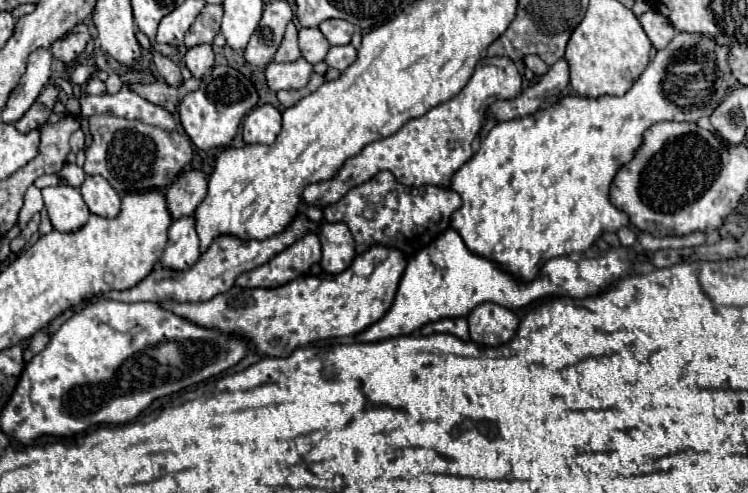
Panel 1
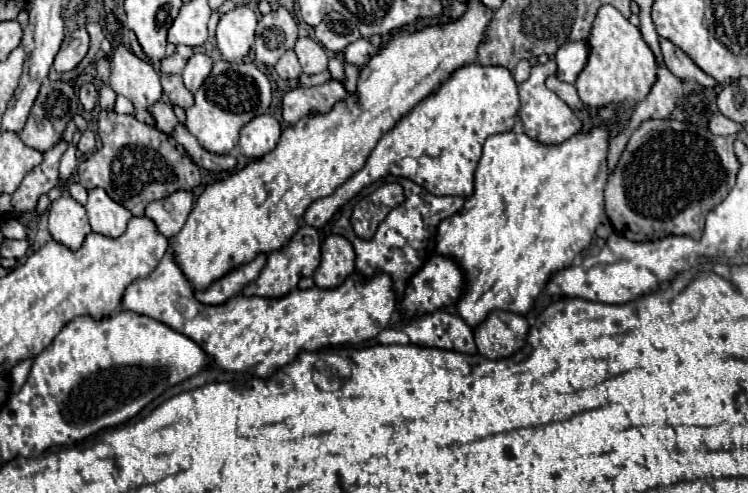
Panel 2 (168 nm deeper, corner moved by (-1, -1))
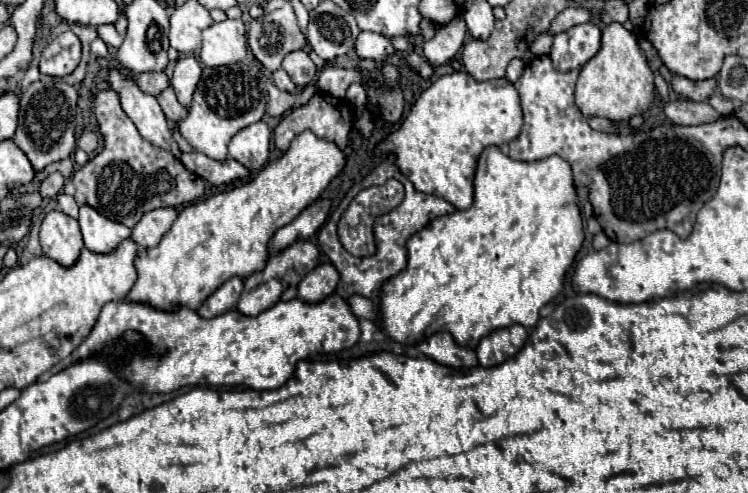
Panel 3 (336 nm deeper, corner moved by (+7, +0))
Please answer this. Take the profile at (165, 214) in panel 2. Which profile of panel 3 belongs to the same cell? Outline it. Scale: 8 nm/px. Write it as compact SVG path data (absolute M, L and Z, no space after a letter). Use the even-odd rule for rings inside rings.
M156 208L152 212L146 212L136 224L136 228L132 230L132 240L140 248L156 246L164 238L164 234L170 230L176 216L178 216L176 208Z

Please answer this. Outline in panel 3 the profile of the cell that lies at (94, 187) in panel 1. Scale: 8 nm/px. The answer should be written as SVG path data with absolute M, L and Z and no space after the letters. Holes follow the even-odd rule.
M88 204L80 206L80 228L84 236L84 246L92 252L112 252L124 238L130 238L130 228L124 224L116 224L114 220L108 220L106 216L100 216L94 208L88 208Z

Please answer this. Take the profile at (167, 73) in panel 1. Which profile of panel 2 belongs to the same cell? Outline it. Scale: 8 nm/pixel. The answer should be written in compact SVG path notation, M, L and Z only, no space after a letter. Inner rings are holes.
M176 75L176 77L162 77L162 89L164 89L164 95L170 99L172 105L178 105L182 109L188 109L188 107L194 105L194 97L184 87L184 81L182 81L180 75Z

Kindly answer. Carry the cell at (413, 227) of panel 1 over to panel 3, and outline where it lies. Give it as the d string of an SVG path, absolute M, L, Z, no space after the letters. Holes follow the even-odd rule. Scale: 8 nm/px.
M384 158L382 162L378 162L378 166L374 166L374 169L360 182L355 183L347 192L345 197L339 203L338 207L331 213L330 218L326 220L326 224L320 228L318 232L318 242L322 246L322 250L328 254L330 262L338 268L340 272L340 282L336 292L342 296L342 298L350 298L350 296L364 296L364 298L370 298L370 300L376 300L376 296L380 296L380 288L384 286L384 280L390 280L392 276L396 276L396 272L402 272L406 266L408 266L408 246L406 242L416 234L420 232L420 228L424 228L428 222L432 222L436 216L442 216L442 214L450 214L454 212L456 208L446 202L444 198L438 198L438 196L430 196L430 194L422 194L418 192L410 180L398 172L396 166L392 166L392 158ZM396 178L404 184L406 188L406 196L402 200L402 204L398 208L394 208L392 212L386 212L384 216L378 216L376 218L376 224L374 224L374 240L376 240L376 252L368 258L356 258L352 256L350 252L344 250L344 246L338 240L338 234L336 234L336 222L339 222L342 214L345 212L348 204L351 200L362 190L371 187L384 184L388 179Z

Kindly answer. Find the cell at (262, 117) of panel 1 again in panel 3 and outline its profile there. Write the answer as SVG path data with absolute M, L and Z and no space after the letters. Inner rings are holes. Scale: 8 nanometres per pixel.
M264 120L242 128L238 134L232 136L228 144L228 154L244 164L250 172L258 172L268 162L270 132L272 130Z

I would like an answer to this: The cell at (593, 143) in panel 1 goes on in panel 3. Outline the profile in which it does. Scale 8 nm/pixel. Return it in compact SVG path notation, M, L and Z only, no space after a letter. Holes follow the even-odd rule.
M488 146L488 148L484 148L484 152L480 154L478 164L476 164L472 206L466 208L466 210L454 210L452 214L446 214L446 216L432 220L428 226L424 226L420 232L416 232L408 240L408 266L406 266L406 270L400 272L398 276L390 278L382 288L382 298L380 298L382 330L392 340L396 340L400 344L408 344L408 346L418 344L424 336L446 330L454 336L454 340L458 344L474 348L488 332L492 332L496 328L506 328L506 326L512 326L512 324L522 324L526 328L532 328L540 318L542 306L548 304L560 292L562 282L564 282L564 274L566 274L568 266L574 262L576 252L580 250L582 242L584 242L582 214L580 214L580 208L578 208L578 192L576 192L576 186L574 186L574 180L572 180L572 166L568 164L568 160L564 160L562 156L548 156L544 160L520 162L520 160L512 160L508 154L504 154L502 148Z

